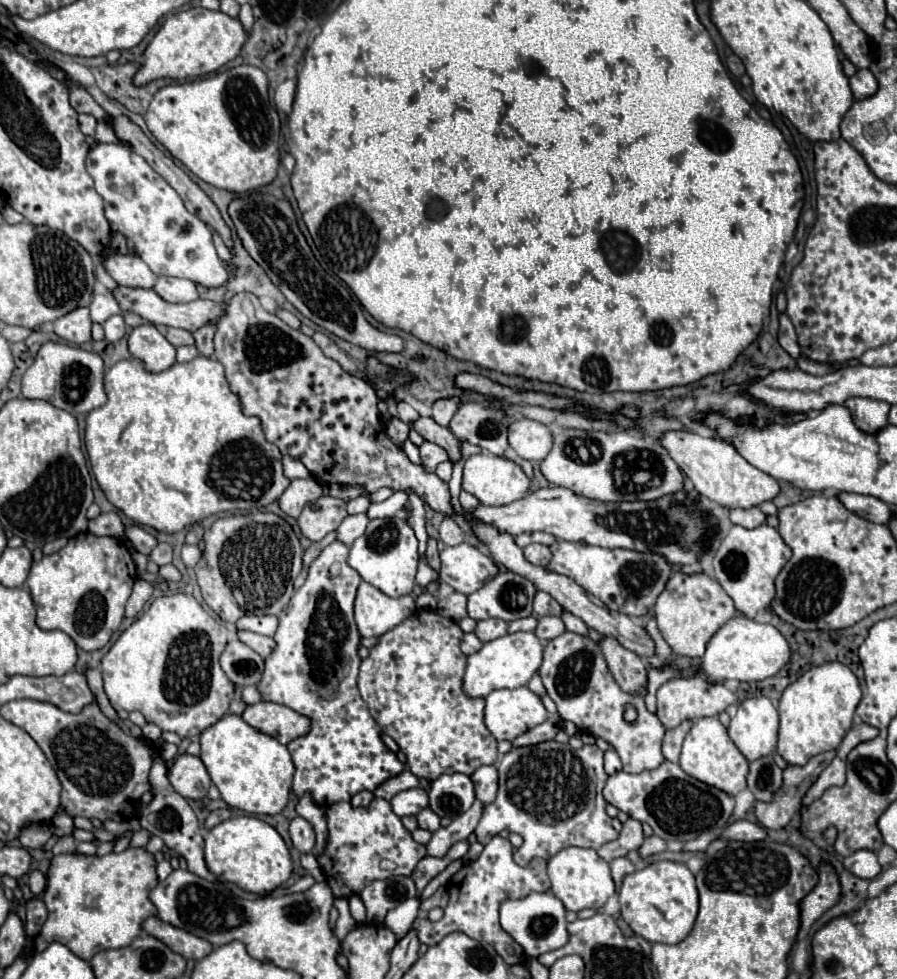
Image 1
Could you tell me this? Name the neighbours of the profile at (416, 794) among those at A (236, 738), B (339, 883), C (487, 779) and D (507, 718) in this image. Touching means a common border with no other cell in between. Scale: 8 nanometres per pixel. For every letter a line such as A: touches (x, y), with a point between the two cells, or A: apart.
A: apart
B: touches (393, 810)
C: apart
D: apart

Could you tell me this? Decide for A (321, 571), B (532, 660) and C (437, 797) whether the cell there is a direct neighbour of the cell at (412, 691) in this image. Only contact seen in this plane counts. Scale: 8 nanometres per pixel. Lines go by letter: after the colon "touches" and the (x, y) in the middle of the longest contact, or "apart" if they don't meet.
A: touches (363, 698)
B: touches (462, 684)
C: touches (452, 773)

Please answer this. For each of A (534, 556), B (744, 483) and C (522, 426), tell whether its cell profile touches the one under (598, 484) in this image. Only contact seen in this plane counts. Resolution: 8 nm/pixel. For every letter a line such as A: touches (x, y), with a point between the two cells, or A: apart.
A: apart
B: touches (672, 459)
C: touches (550, 449)

